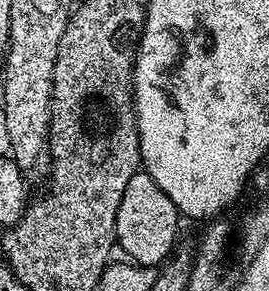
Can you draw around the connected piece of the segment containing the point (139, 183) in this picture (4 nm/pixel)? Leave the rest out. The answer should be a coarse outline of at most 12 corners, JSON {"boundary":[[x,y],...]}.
{"boundary":[[140,172],[117,208],[115,241],[135,265],[172,257],[181,215]]}

